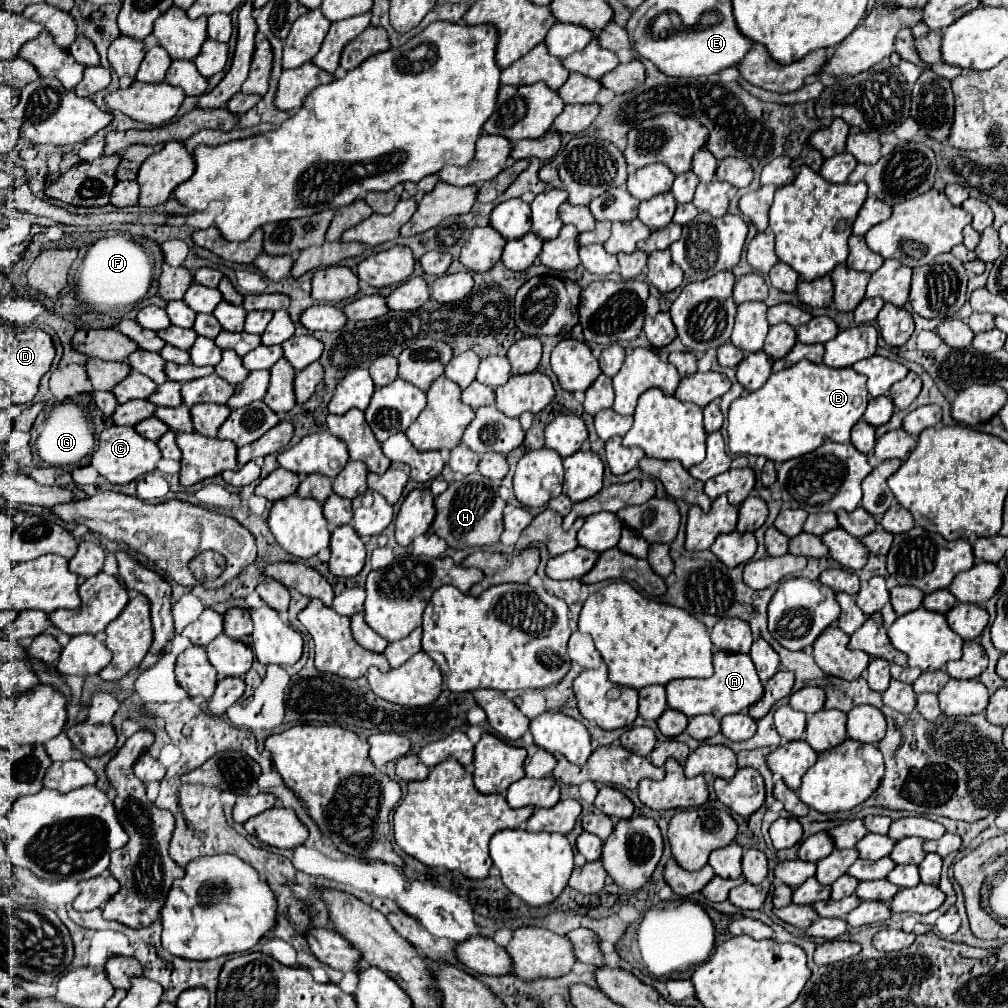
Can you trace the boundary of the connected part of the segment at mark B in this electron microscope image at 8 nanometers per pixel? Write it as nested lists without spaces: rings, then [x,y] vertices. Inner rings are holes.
[[[800,361],[788,369],[772,373],[764,387],[736,399],[728,413],[728,447],[734,455],[764,455],[776,463],[784,463],[794,457],[802,457],[824,443],[828,437],[834,443],[850,443],[850,429],[864,415],[868,403],[866,377],[852,367],[832,369],[816,365],[812,361]]]

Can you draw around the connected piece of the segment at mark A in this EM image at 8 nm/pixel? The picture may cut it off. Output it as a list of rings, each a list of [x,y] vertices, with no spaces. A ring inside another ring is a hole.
[[[718,651],[713,655],[714,673],[710,679],[674,679],[666,685],[668,705],[688,718],[700,714],[712,714],[718,719],[724,715],[740,713],[742,709],[754,705],[762,693],[764,685],[754,669],[748,655]]]

